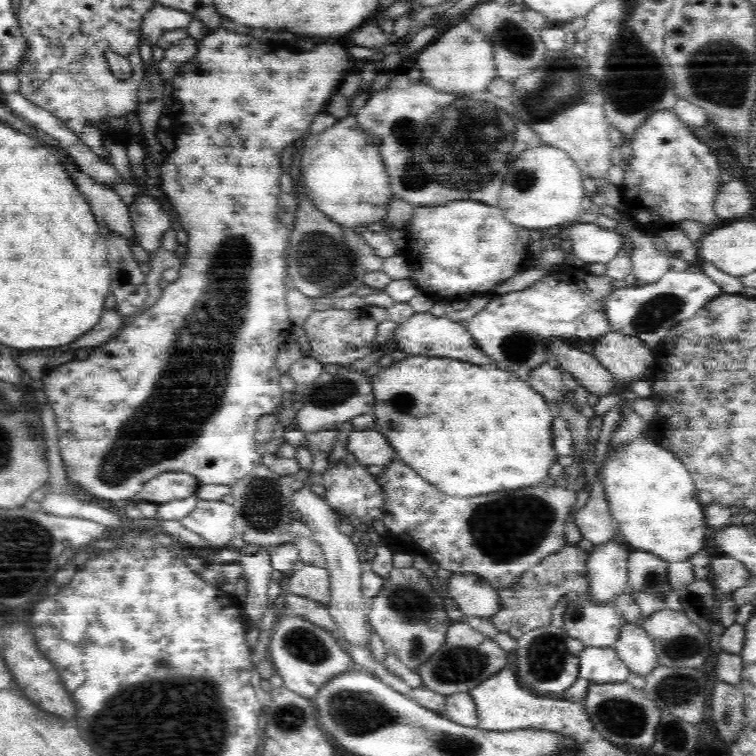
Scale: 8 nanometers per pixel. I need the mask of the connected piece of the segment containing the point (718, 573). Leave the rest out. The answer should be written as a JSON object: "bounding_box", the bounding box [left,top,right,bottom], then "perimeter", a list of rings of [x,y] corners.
{"bounding_box":[712,555,752,593],"perimeter":[[[728,555],[712,560],[712,574],[714,586],[723,593],[732,593],[737,588],[744,587],[752,576],[743,562]]]}

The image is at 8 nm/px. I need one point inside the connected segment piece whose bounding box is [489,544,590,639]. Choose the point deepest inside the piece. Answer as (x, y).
(527, 605)

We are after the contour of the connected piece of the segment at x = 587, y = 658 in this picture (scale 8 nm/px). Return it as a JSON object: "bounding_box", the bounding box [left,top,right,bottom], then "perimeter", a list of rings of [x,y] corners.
{"bounding_box":[579,647,631,684],"perimeter":[[[585,647],[579,660],[579,677],[592,684],[624,682],[631,670],[614,647]]]}

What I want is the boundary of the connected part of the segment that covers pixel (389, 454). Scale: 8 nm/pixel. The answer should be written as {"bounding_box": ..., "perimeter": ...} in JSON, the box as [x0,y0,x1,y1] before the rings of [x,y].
{"bounding_box":[346,429,398,466],"perimeter":[[[376,429],[352,431],[347,440],[346,450],[356,456],[361,465],[386,466],[398,458],[388,440]]]}

